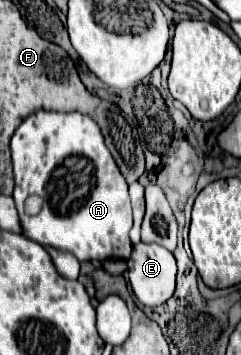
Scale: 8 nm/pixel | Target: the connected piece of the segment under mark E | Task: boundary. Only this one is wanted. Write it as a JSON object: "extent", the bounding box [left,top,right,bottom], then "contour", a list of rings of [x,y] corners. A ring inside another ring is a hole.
{"extent":[129,242,175,306],"contour":[[[139,242],[129,258],[129,284],[137,300],[145,306],[165,304],[175,290],[175,258],[157,244]]]}

